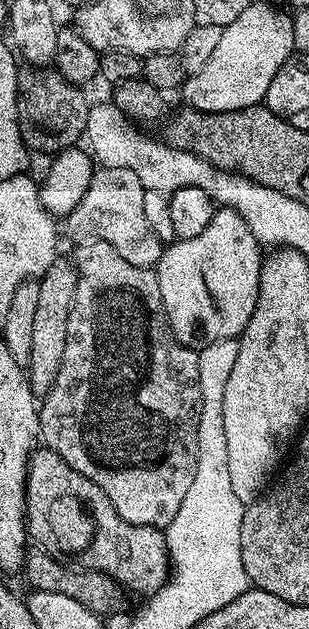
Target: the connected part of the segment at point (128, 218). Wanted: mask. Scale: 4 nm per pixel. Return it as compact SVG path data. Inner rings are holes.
M97 166L82 201L78 201L78 205L74 205L72 212L66 216L69 237L76 243L91 239L106 241L106 245L114 245L114 249L118 249L130 265L155 268L165 244L146 221L144 192L138 173L130 173L130 169Z

